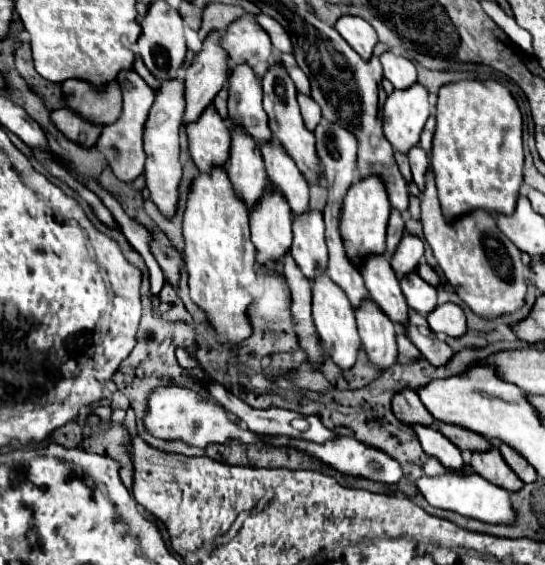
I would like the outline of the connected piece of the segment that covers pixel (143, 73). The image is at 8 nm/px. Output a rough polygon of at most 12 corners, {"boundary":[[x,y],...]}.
{"boundary":[[136,55],[135,71],[154,90],[161,85]]}

